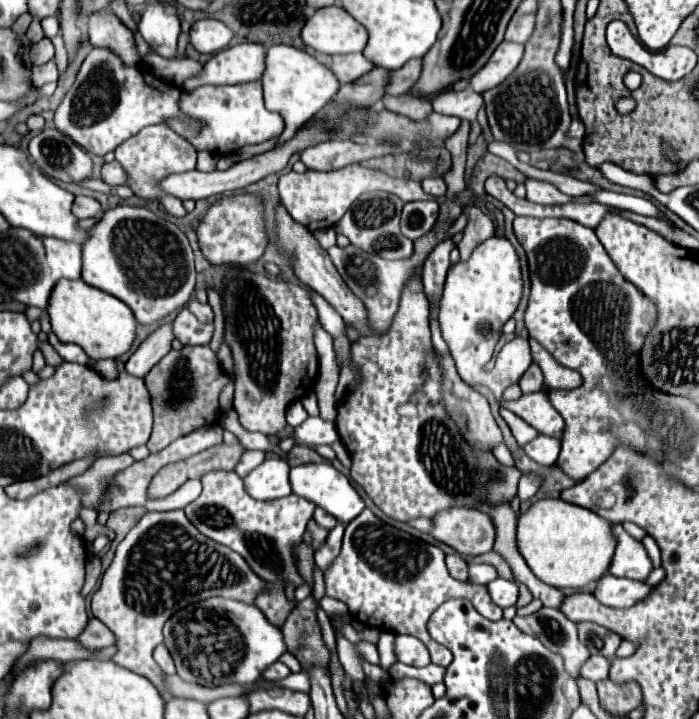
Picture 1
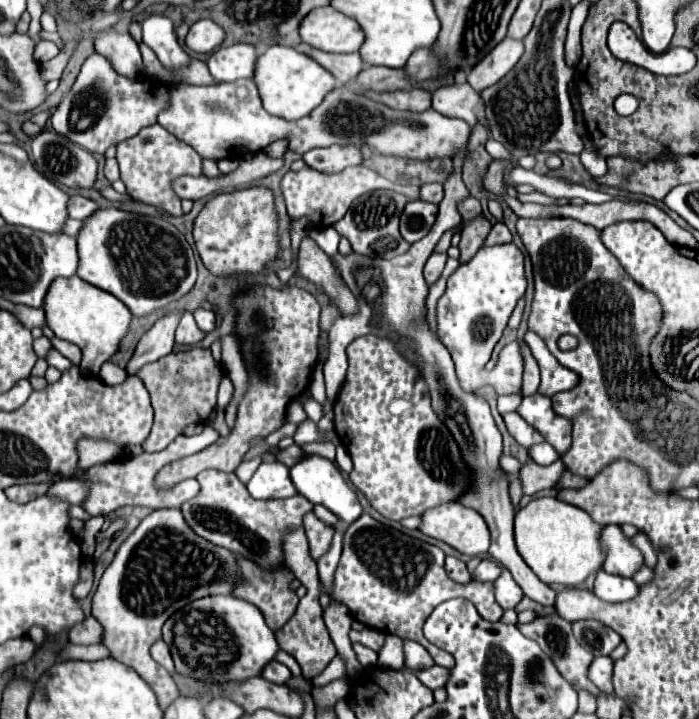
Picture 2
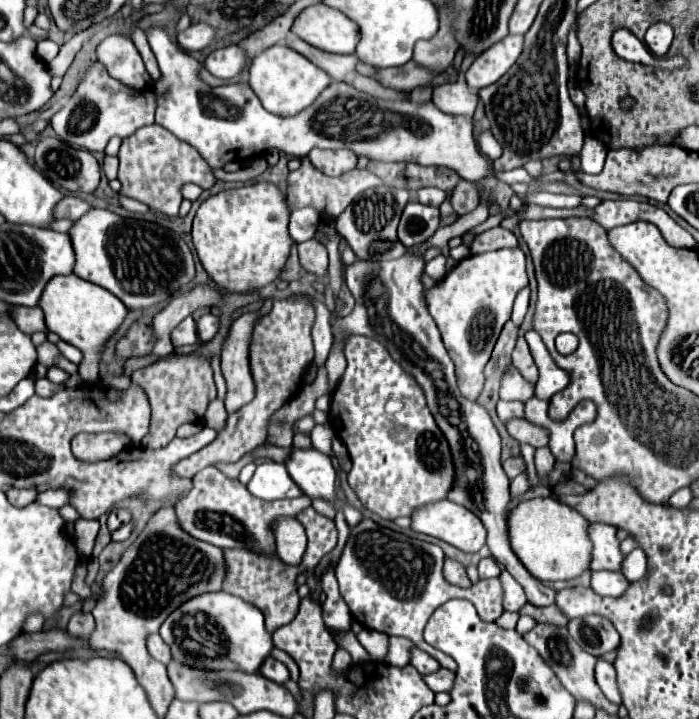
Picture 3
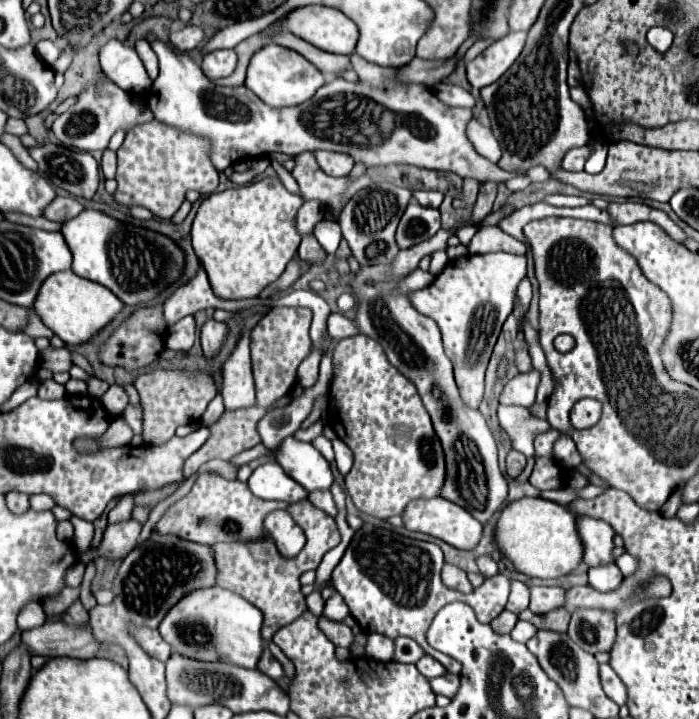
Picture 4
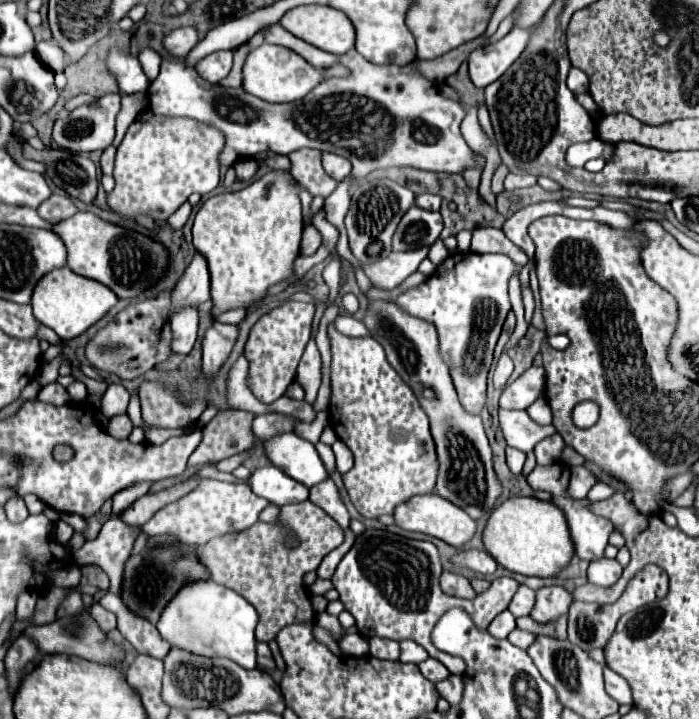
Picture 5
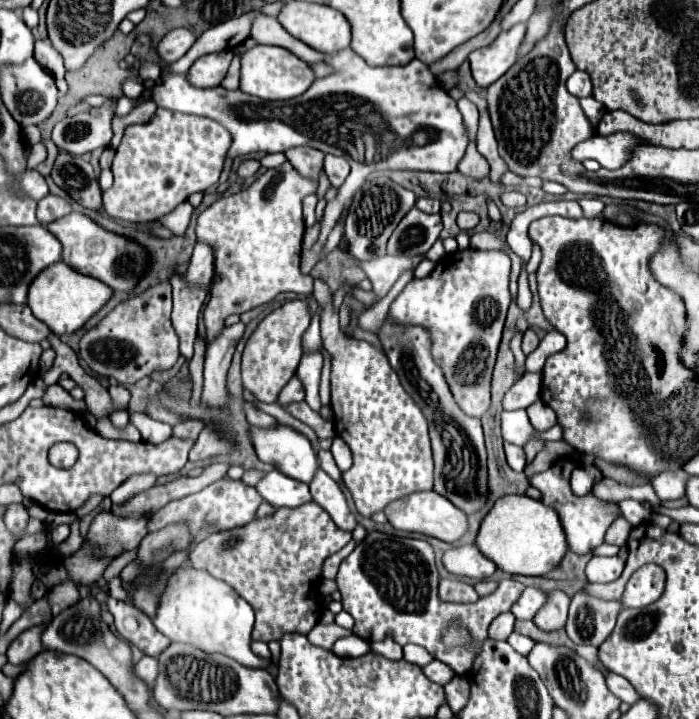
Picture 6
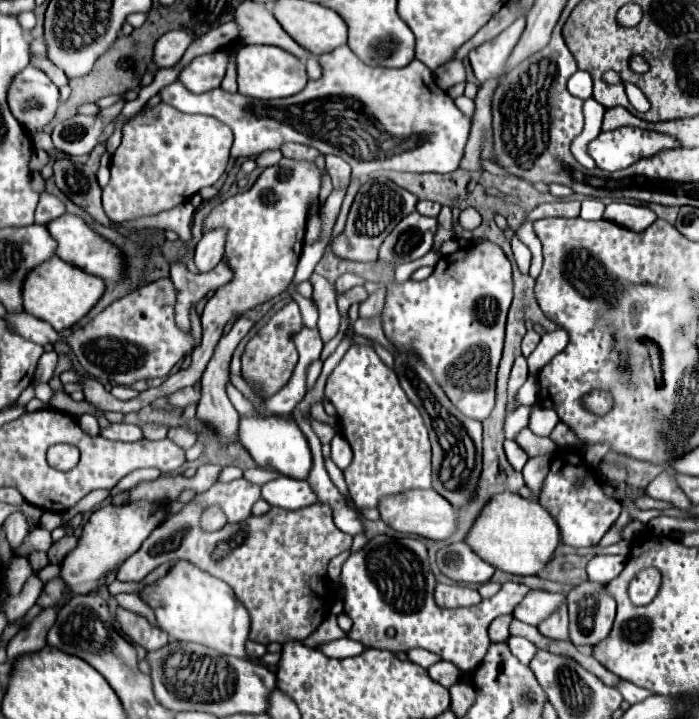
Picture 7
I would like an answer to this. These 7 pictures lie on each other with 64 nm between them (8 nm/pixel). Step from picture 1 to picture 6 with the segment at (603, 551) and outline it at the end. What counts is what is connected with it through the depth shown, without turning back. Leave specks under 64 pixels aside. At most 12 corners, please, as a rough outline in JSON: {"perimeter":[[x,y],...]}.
{"perimeter":[[502,496],[476,546],[500,570],[542,576],[568,550],[558,514]]}

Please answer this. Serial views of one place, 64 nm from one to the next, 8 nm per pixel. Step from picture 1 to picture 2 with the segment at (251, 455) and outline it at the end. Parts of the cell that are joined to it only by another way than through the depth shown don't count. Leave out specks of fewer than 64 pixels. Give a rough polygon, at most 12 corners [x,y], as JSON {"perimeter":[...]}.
{"perimeter":[[260,458],[242,462],[236,468],[240,482],[248,482],[256,468],[260,466]]}

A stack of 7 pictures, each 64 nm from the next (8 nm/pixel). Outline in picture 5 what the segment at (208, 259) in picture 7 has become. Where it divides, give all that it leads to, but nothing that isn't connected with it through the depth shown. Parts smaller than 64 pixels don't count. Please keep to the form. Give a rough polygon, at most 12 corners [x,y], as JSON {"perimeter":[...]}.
{"perimeter":[[196,252],[176,288],[172,312],[210,300],[208,262]]}

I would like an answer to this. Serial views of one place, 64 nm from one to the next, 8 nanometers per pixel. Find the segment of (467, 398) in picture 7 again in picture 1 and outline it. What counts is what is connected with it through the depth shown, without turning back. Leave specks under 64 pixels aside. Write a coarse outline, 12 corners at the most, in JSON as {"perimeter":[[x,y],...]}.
{"perimeter":[[488,238],[446,276],[440,330],[480,384],[522,298],[520,258]]}

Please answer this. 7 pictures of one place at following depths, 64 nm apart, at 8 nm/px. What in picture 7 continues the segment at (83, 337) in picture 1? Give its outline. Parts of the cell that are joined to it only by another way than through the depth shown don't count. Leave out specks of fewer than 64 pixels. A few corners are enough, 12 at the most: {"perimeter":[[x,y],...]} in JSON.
{"perimeter":[[58,256],[24,280],[24,310],[72,328],[102,278]]}

